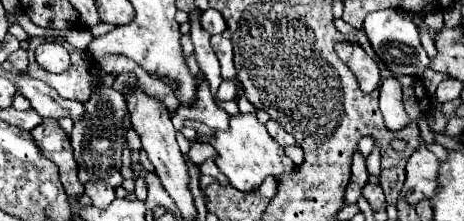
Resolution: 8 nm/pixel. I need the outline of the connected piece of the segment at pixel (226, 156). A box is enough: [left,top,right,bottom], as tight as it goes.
[197,113,295,191]

